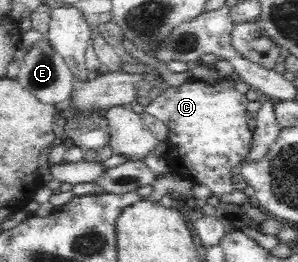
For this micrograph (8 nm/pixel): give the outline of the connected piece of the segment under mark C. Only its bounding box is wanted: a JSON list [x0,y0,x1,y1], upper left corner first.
[144,79,252,206]

